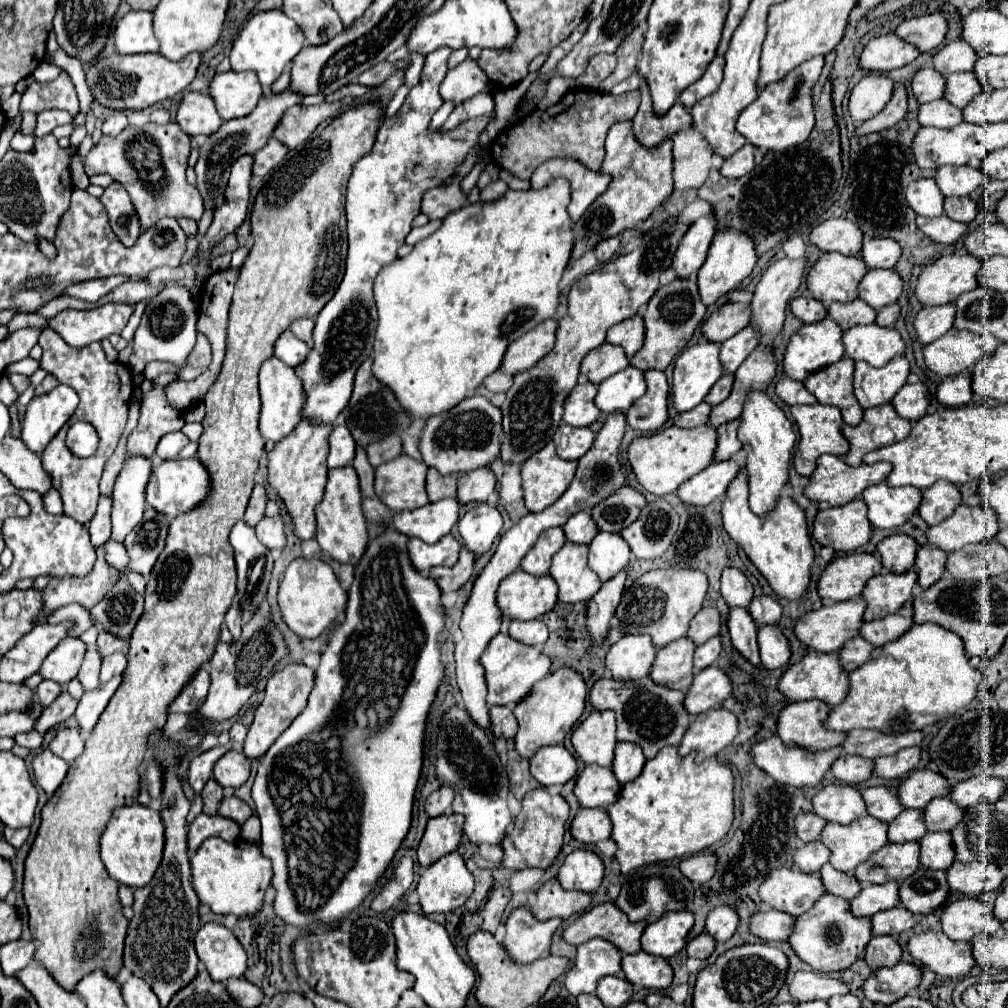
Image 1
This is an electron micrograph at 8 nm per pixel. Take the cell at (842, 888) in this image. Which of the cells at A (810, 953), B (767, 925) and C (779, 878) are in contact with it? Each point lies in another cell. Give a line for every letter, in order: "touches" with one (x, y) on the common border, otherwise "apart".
A: touches (838, 895)
B: apart
C: touches (823, 883)

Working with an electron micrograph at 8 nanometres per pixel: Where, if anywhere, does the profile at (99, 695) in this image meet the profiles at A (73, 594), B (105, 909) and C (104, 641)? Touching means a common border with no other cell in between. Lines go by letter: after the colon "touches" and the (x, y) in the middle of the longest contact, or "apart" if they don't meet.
A: apart
B: touches (106, 704)
C: apart

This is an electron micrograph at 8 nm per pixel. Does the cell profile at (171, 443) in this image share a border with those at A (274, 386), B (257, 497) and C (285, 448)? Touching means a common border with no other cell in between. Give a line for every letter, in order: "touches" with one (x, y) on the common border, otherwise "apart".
A: apart
B: apart
C: apart

